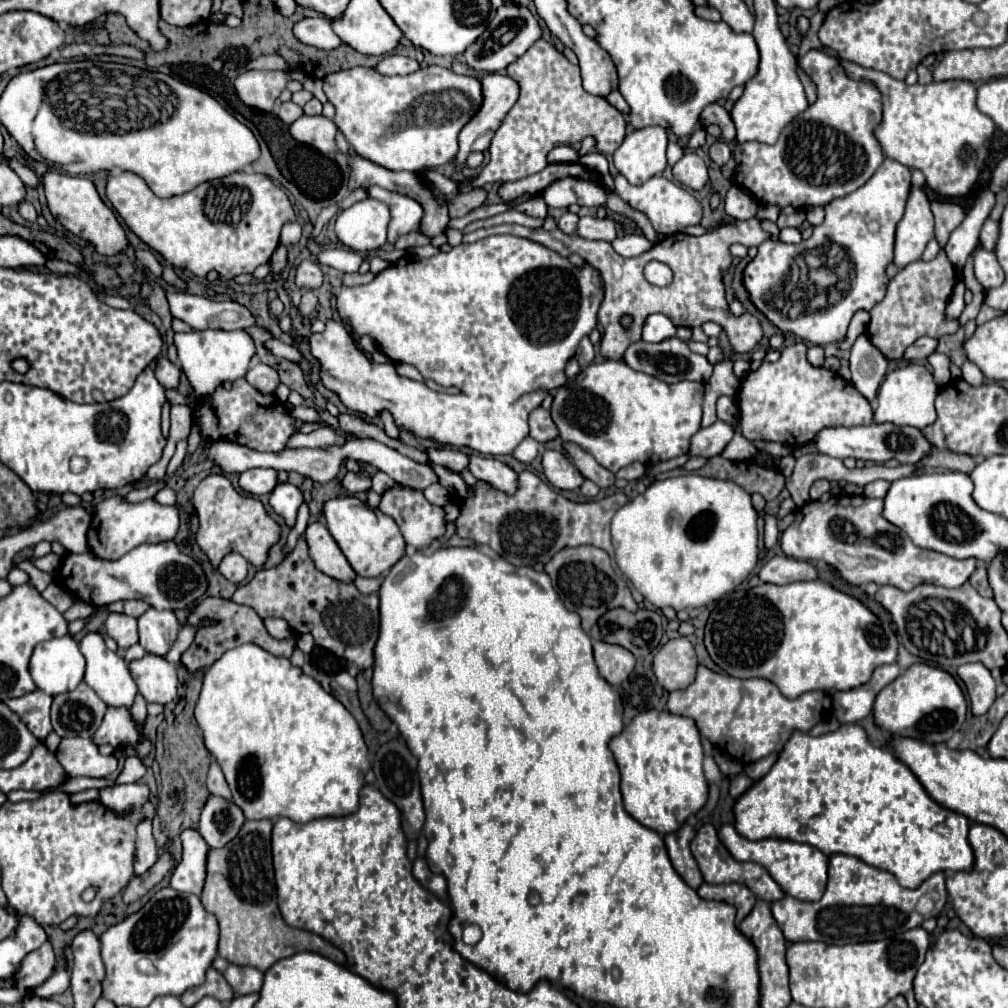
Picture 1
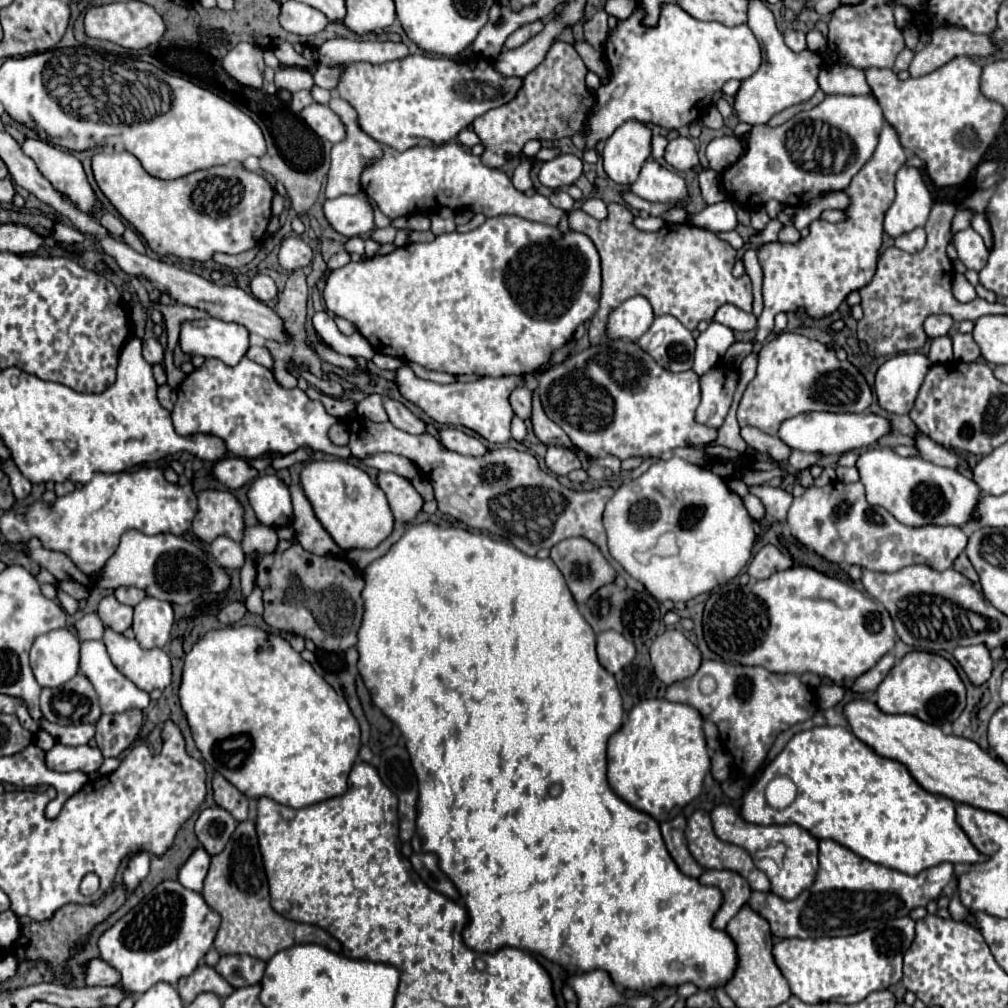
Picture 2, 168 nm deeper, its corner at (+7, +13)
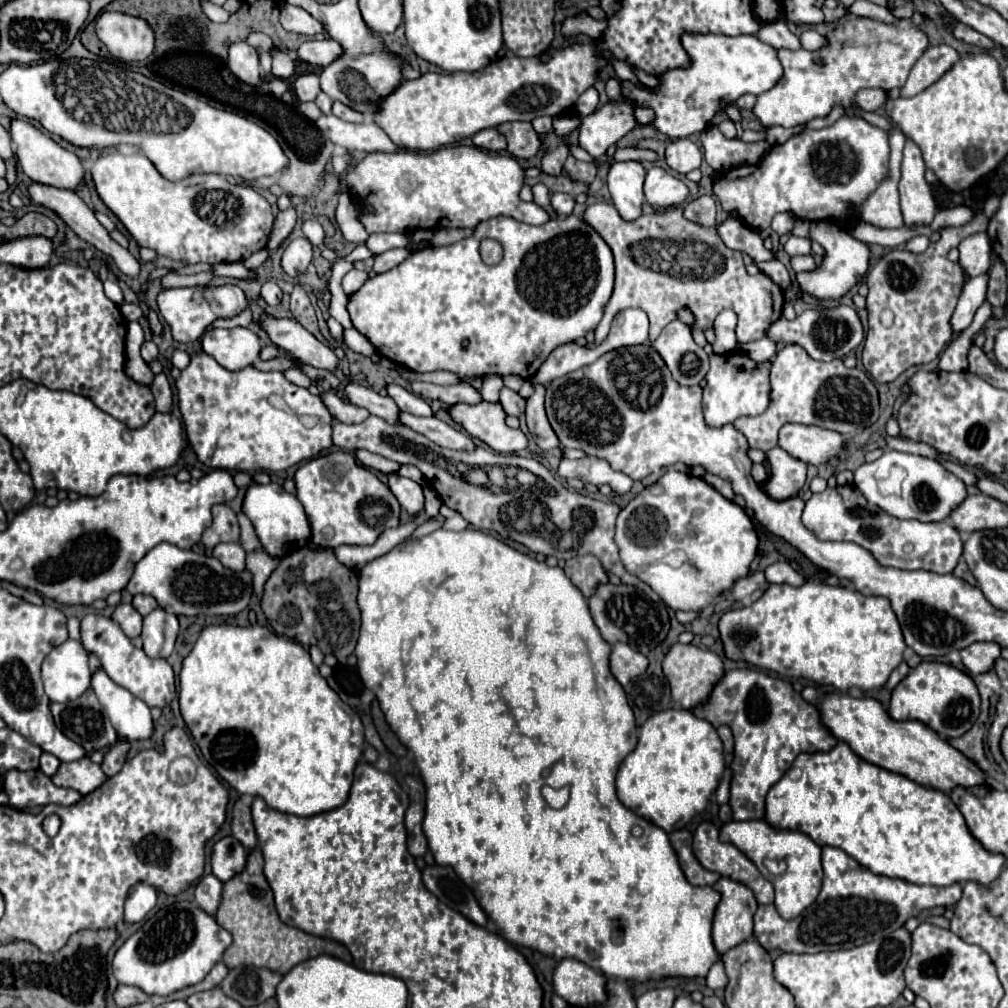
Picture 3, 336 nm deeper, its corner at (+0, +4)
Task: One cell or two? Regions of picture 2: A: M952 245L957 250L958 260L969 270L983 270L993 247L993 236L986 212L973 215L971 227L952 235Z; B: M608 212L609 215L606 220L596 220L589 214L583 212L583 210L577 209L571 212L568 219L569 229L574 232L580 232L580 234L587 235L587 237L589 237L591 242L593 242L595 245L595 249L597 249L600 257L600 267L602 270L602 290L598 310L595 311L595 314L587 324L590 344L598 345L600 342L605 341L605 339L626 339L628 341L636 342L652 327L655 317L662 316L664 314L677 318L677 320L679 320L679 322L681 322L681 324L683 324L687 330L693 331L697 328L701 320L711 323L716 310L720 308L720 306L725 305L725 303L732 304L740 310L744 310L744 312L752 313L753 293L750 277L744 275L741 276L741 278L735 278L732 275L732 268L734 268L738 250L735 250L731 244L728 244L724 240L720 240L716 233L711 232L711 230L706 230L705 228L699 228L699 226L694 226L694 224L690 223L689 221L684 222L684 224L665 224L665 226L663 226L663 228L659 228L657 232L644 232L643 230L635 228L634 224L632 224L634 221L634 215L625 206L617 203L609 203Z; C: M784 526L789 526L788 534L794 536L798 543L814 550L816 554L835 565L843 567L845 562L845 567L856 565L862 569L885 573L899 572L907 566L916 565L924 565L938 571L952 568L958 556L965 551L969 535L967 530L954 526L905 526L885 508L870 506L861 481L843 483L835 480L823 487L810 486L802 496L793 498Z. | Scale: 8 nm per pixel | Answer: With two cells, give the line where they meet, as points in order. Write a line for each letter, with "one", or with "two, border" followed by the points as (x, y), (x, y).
A: two, border (971, 227), (982, 238), (984, 244), (989, 249)
B: two, border (655, 316), (649, 301), (645, 297), (639, 294), (628, 297), (608, 317), (608, 338)
C: one

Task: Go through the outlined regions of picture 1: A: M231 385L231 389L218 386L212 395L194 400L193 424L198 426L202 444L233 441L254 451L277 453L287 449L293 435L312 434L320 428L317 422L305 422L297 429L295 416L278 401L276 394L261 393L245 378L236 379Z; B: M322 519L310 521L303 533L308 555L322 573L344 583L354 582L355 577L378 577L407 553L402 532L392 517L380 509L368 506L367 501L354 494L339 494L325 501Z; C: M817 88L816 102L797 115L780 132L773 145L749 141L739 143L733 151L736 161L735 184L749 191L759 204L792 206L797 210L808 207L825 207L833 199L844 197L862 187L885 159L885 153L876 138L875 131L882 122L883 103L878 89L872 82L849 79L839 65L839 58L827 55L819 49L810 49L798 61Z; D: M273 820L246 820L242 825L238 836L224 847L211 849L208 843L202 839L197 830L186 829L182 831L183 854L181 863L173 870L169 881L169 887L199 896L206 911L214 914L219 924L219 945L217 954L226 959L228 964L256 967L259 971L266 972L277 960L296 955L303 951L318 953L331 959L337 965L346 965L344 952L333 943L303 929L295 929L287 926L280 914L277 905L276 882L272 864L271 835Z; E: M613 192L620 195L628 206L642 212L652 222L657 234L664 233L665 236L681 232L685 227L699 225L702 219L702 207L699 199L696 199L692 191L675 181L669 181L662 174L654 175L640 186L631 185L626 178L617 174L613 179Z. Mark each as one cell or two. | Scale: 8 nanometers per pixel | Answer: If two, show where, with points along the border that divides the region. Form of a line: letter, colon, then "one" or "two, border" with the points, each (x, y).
A: one
B: two, border (322, 519), (329, 534), (357, 575)
C: one
D: two, border (211, 850), (207, 853), (205, 864), (206, 876), (200, 896)
E: one

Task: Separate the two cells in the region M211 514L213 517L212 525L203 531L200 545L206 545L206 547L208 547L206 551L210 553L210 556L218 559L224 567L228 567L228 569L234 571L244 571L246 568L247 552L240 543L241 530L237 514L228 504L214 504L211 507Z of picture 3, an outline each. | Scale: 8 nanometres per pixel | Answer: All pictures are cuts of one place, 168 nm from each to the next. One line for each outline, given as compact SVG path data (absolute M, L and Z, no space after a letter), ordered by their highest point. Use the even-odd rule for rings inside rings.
M214 504L211 507L213 522L203 531L200 545L208 547L206 551L213 550L218 543L240 542L241 530L237 514L228 504Z
M240 542L218 543L209 553L228 569L244 571L246 568L247 552Z

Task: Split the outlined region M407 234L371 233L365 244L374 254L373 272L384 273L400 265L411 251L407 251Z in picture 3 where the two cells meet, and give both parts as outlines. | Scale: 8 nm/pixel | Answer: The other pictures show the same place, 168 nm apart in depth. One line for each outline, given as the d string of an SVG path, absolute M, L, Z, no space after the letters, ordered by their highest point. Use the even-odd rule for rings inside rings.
M371 233L365 244L374 256L390 249L406 248L407 234L404 233Z
M395 248L374 256L373 272L380 274L394 269L394 267L400 265L410 253L411 251L407 251L405 248Z

